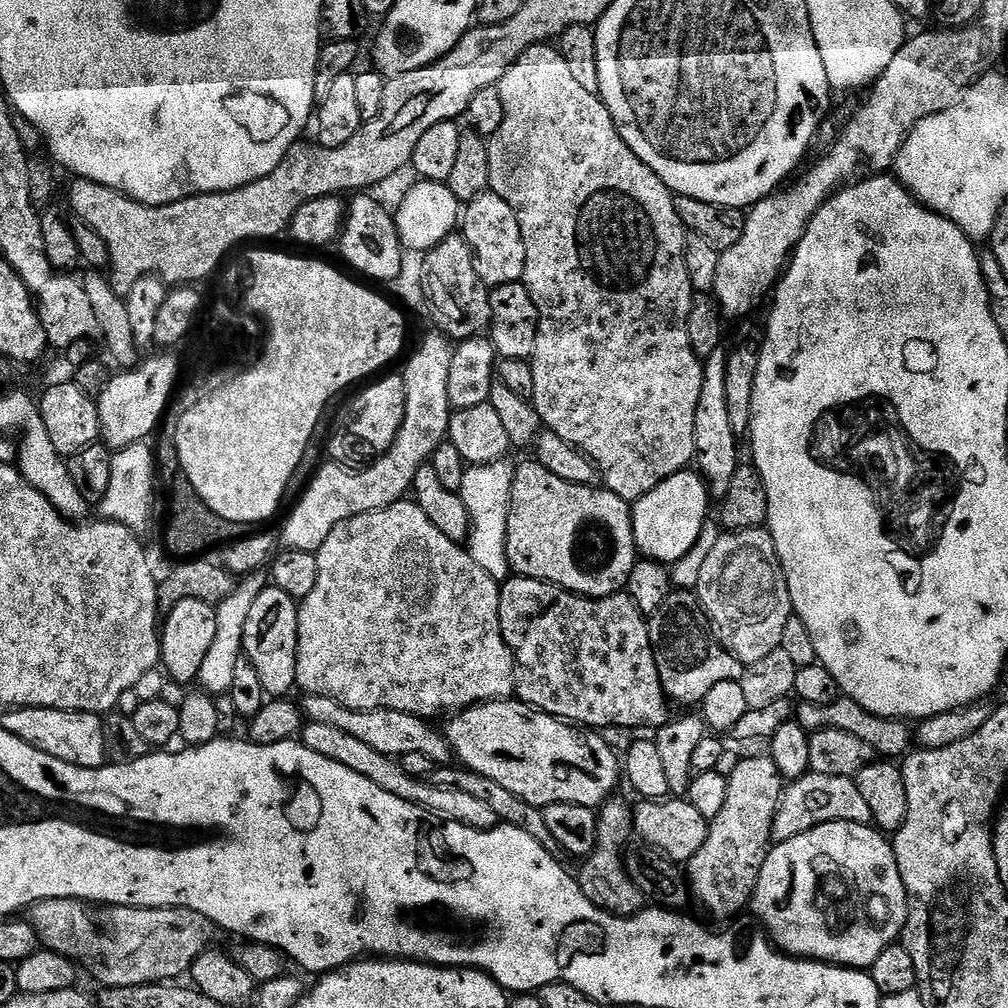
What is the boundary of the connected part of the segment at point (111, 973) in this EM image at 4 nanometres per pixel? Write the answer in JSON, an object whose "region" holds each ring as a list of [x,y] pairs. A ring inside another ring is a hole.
{"region":[[[54,898],[33,904],[27,909],[26,920],[36,931],[37,941],[47,951],[62,954],[68,960],[84,968],[106,988],[118,986],[142,986],[176,982],[180,975],[191,973],[192,964],[203,952],[209,951],[218,935],[218,929],[210,918],[189,908],[131,908],[130,906],[93,906],[83,900]]]}

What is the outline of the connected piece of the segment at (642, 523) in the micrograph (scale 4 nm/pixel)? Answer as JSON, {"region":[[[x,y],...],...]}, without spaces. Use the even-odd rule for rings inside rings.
{"region":[[[685,470],[666,478],[650,494],[631,505],[632,525],[636,551],[643,559],[657,560],[659,564],[671,566],[686,554],[698,542],[705,524],[709,523],[708,500],[710,493],[704,477],[696,470]]]}

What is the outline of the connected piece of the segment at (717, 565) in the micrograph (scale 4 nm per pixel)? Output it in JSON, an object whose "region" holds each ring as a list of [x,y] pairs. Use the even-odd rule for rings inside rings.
{"region":[[[767,527],[741,532],[725,531],[718,546],[714,546],[714,550],[706,557],[694,591],[720,644],[730,655],[738,657],[741,664],[747,666],[762,662],[766,654],[774,654],[774,650],[780,648],[786,622],[790,622],[794,613],[790,590],[786,586],[786,574],[780,565],[774,538],[768,533]]]}

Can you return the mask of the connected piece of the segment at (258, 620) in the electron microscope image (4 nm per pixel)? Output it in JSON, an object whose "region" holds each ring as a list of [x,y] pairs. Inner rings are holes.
{"region":[[[267,585],[259,592],[246,618],[243,634],[243,655],[252,661],[261,679],[265,695],[284,698],[293,691],[297,678],[297,632],[299,605],[276,585]]]}

